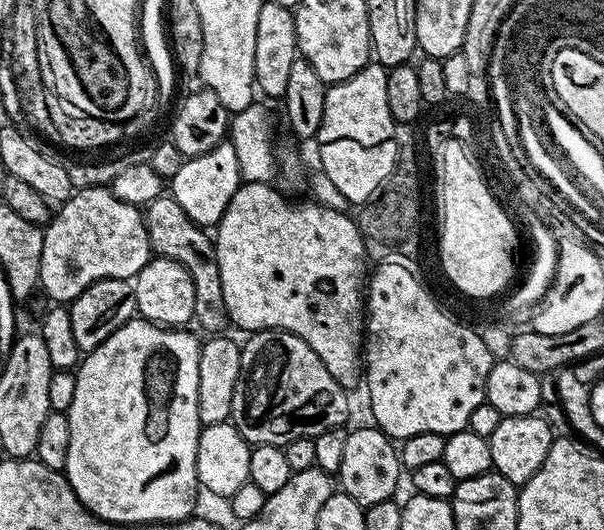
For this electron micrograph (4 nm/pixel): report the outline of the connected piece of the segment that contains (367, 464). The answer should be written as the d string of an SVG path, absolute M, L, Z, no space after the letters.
M376 425L347 430L344 441L344 457L340 460L340 469L336 472L336 483L341 494L352 497L363 509L380 505L380 501L394 499L394 490L398 487L398 478L403 478L404 468L399 448L395 440L384 434Z

